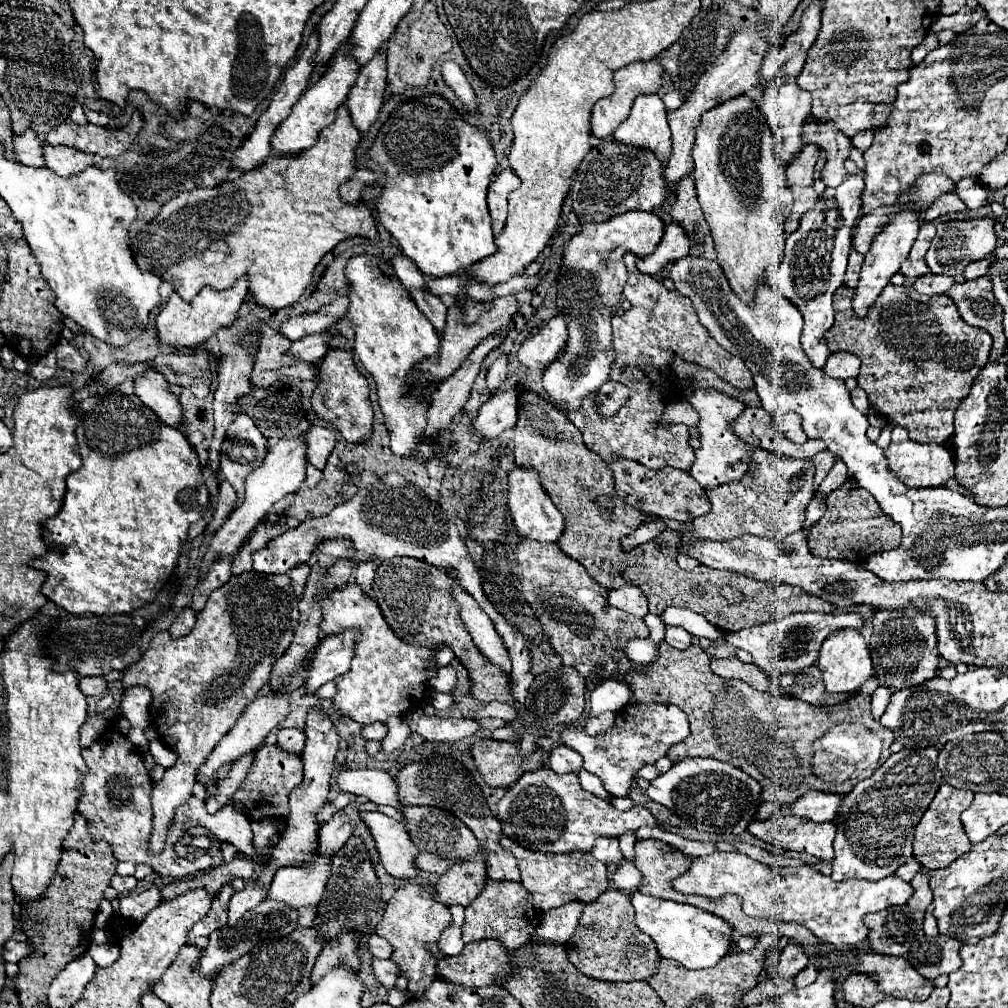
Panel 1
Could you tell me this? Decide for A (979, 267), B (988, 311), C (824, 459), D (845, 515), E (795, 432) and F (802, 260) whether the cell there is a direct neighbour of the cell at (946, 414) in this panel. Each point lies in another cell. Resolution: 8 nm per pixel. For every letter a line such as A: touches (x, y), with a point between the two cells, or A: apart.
A: apart
B: touches (972, 324)
C: apart
D: apart
E: apart
F: touches (834, 318)

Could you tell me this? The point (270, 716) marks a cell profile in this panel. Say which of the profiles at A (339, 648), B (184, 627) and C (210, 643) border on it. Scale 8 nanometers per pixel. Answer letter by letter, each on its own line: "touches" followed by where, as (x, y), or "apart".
A: touches (309, 665)
B: apart
C: touches (227, 731)

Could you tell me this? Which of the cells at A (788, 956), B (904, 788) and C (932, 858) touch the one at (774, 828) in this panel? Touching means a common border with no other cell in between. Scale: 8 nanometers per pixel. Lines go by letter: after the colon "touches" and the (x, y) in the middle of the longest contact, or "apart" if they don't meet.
A: apart
B: touches (833, 841)
C: apart

